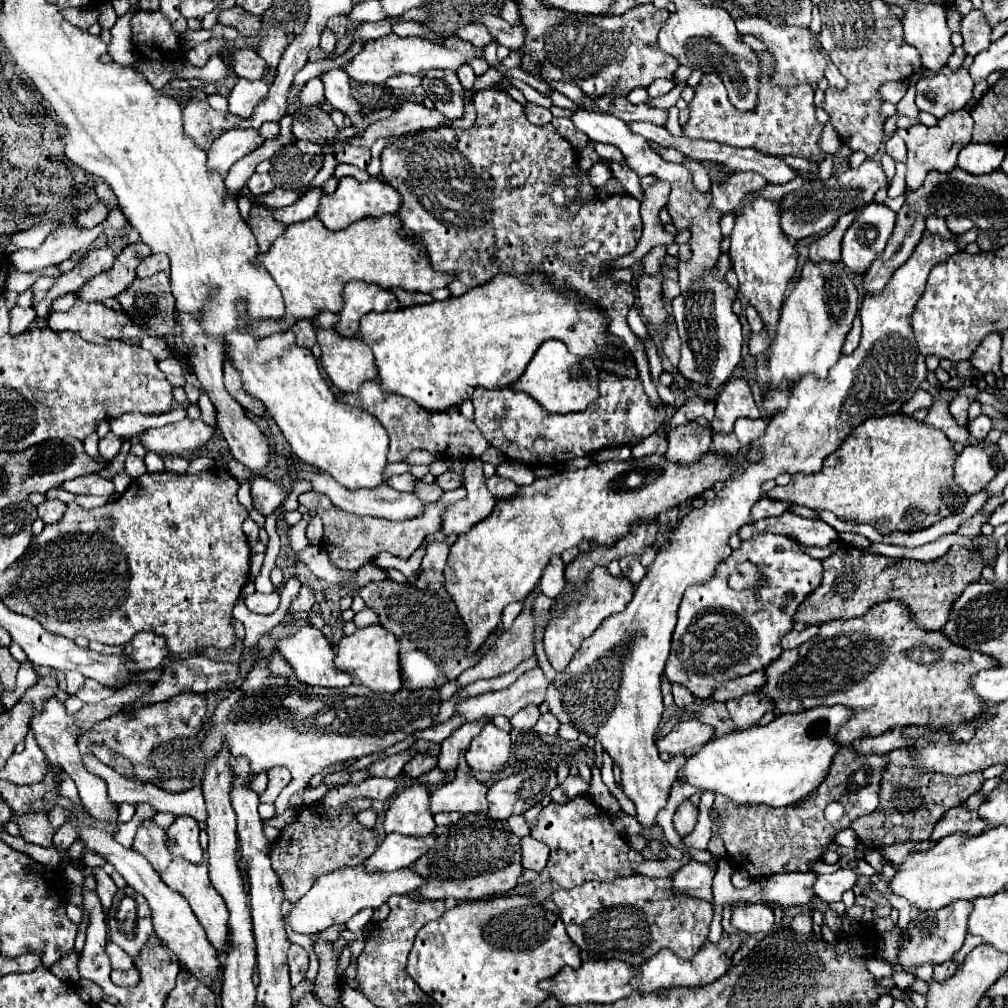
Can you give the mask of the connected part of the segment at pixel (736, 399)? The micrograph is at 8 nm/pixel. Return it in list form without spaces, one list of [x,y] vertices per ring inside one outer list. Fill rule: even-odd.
[[[730,380],[724,384],[722,392],[716,400],[716,416],[712,420],[712,428],[718,432],[732,432],[736,418],[760,418],[760,410],[752,398],[750,386],[746,380]]]

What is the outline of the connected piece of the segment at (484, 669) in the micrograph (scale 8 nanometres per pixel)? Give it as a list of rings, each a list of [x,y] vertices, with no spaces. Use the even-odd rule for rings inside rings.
[[[540,588],[536,592],[530,592],[530,596],[524,600],[522,614],[514,620],[514,626],[510,632],[502,632],[496,646],[474,666],[460,674],[458,682],[460,688],[464,688],[470,682],[476,682],[480,678],[494,678],[512,672],[518,664],[534,656],[534,644],[532,644],[532,632],[534,632],[534,618],[532,618],[532,604],[536,596],[540,594]]]

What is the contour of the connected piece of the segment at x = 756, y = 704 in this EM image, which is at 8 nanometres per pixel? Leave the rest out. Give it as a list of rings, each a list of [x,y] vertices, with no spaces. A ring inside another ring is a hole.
[[[746,694],[744,698],[734,698],[726,702],[728,712],[732,716],[732,720],[736,722],[738,730],[746,730],[750,726],[754,726],[768,710],[772,712],[774,702],[766,700],[766,696],[762,694]]]

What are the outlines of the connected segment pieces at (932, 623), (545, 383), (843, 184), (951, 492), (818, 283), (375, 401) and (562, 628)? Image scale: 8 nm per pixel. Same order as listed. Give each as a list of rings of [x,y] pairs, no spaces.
[[[980,536],[980,544],[974,550],[968,550],[964,546],[952,546],[948,554],[934,562],[874,556],[864,554],[854,546],[840,544],[838,552],[822,562],[822,584],[808,596],[808,604],[800,604],[794,620],[804,624],[824,624],[834,618],[856,618],[864,614],[864,608],[896,598],[906,602],[906,606],[910,608],[910,616],[916,624],[924,626],[926,630],[940,630],[948,620],[950,604],[958,600],[962,588],[982,578],[982,568],[986,566],[984,560],[994,556],[996,540],[992,536]]]
[[[548,340],[546,350],[538,350],[534,354],[520,380],[516,380],[510,388],[528,392],[548,414],[582,412],[598,398],[598,368],[592,360],[570,354],[562,342]]]
[[[866,160],[860,168],[856,170],[842,170],[838,176],[834,176],[828,184],[828,180],[814,180],[806,182],[800,190],[790,192],[784,196],[780,208],[782,208],[782,218],[780,218],[780,228],[784,230],[786,238],[792,242],[798,242],[802,238],[814,236],[828,232],[836,220],[852,210],[860,210],[866,204],[874,200],[874,194],[886,184],[886,174],[882,166],[874,160]]]
[[[892,414],[882,418],[868,418],[862,426],[842,442],[842,446],[824,460],[824,470],[816,474],[794,474],[788,486],[776,486],[768,492],[774,500],[788,500],[790,504],[808,506],[812,510],[830,510],[840,520],[854,524],[872,524],[880,534],[892,532],[916,532],[930,528],[942,518],[960,514],[968,502],[968,494],[954,484],[954,452],[952,442],[942,430],[936,430],[924,422],[906,414]]]
[[[808,260],[780,312],[778,330],[768,356],[770,386],[772,388],[780,386],[784,378],[800,380],[804,374],[816,374],[818,378],[826,378],[830,366],[834,366],[840,358],[842,344],[846,340],[848,330],[852,328],[856,312],[858,290],[850,280],[842,260],[840,262]]]
[[[366,382],[356,394],[344,394],[340,398],[350,406],[364,406],[366,412],[382,422],[390,436],[388,462],[402,462],[412,450],[428,450],[430,454],[442,458],[462,456],[468,460],[480,458],[490,446],[478,426],[472,420],[464,418],[458,408],[452,408],[450,412],[424,412],[424,408],[418,408],[418,404],[414,404],[414,400],[410,398],[382,392],[382,388],[378,388],[378,382]]]
[[[594,568],[594,572],[590,572],[590,580],[586,580],[586,588],[582,588],[582,592],[578,594],[578,604],[574,604],[574,608],[568,608],[562,616],[554,616],[554,620],[550,620],[550,624],[546,626],[544,650],[554,670],[556,672],[566,670],[566,666],[574,656],[574,650],[580,648],[582,640],[594,634],[596,628],[604,622],[604,618],[624,610],[632,600],[632,594],[634,584],[628,578],[624,576],[616,578],[608,572],[608,568]]]

